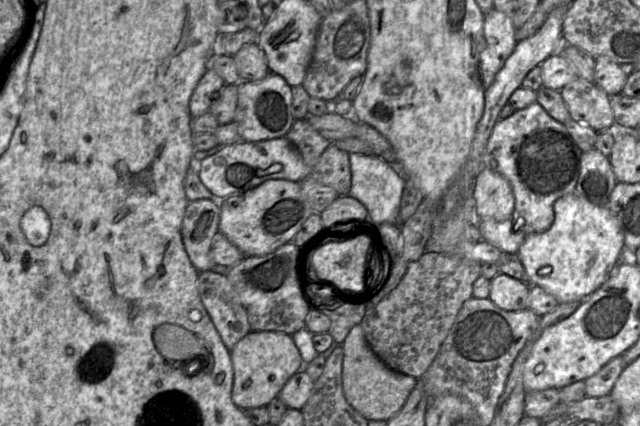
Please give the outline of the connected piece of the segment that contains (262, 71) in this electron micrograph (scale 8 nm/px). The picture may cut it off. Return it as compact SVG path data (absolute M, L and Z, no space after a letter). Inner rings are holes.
M258 43L244 45L233 59L241 81L260 81L270 73L265 53Z

